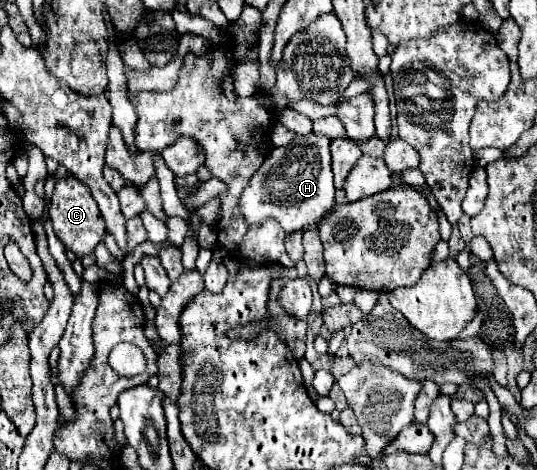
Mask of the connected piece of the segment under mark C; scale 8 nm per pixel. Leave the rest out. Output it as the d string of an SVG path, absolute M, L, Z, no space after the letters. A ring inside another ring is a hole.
M65 176L65 178L57 180L55 192L53 192L53 198L51 198L49 216L51 216L53 230L55 230L57 238L65 244L67 250L75 252L79 258L91 254L93 248L105 236L105 224L103 224L101 212L95 204L93 196L91 196L91 190L81 180L77 180L75 176Z

